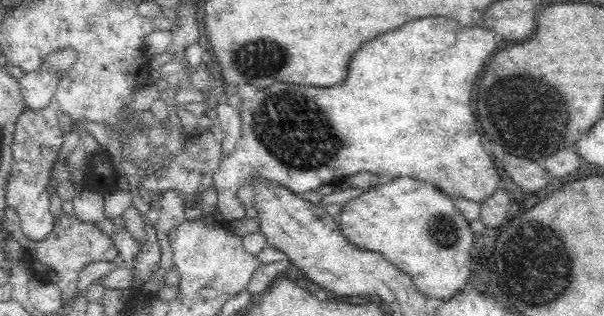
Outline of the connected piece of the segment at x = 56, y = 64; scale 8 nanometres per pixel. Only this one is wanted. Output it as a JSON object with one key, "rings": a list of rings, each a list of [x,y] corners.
{"rings":[[[72,48],[51,52],[43,56],[41,68],[19,77],[25,107],[31,111],[45,109],[53,99],[58,80],[70,69],[75,59],[76,52]]]}

